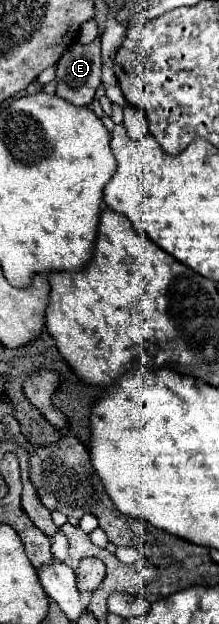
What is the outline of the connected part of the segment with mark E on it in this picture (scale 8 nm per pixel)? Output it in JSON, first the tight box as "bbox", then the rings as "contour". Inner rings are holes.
{"bbox":[57,40,101,106],"contour":[[[95,40],[91,44],[75,42],[57,62],[57,96],[75,104],[75,106],[87,106],[97,92],[97,86],[101,84],[101,42]]]}

